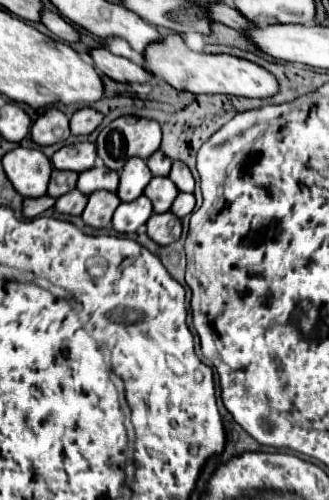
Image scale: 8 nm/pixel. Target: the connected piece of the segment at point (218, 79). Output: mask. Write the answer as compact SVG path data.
M171 33L163 37L161 41L153 41L149 49L145 49L145 63L143 67L155 75L163 77L173 89L189 91L189 93L229 93L229 95L241 95L241 97L271 97L279 91L279 85L275 77L265 71L263 67L237 59L231 55L205 55L205 53L193 53L187 49L183 39L177 33Z

